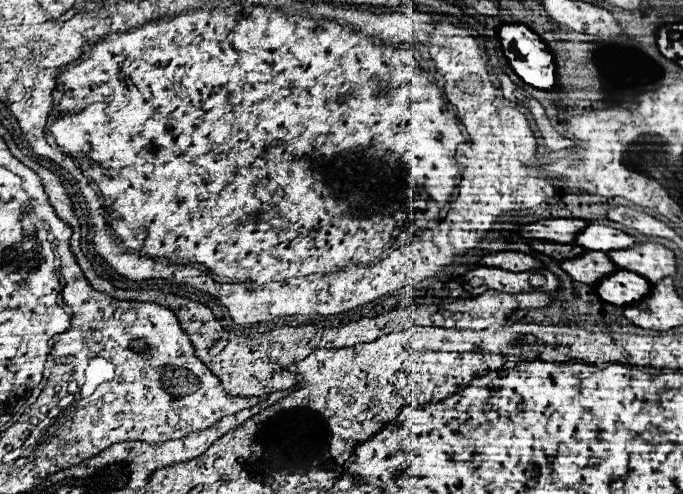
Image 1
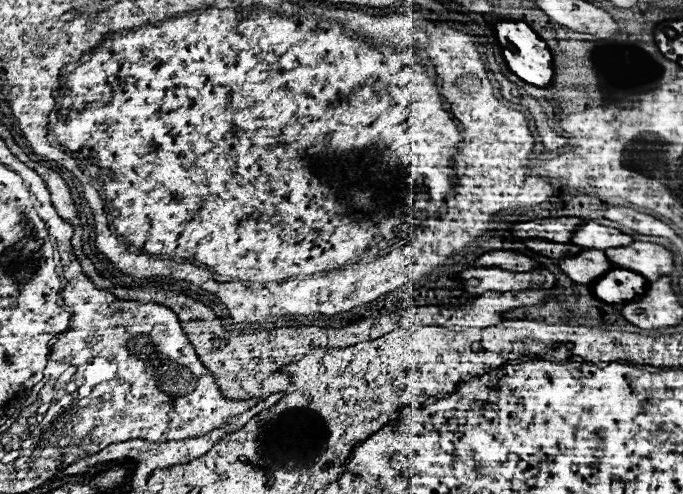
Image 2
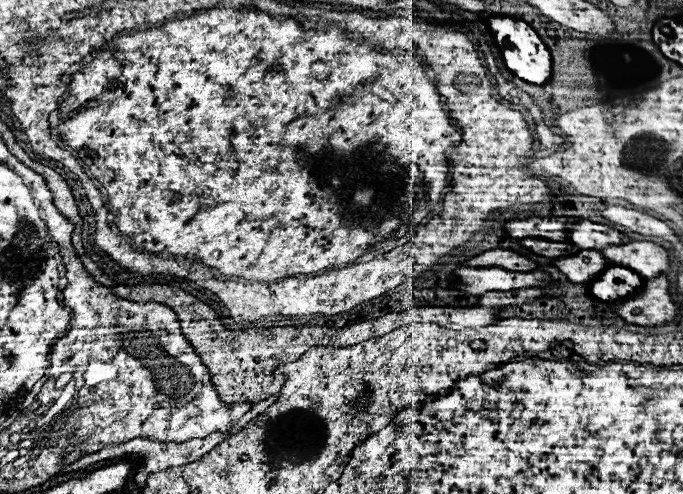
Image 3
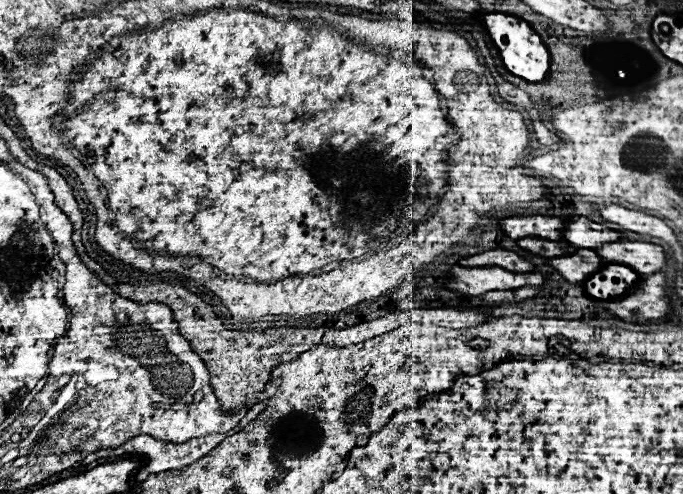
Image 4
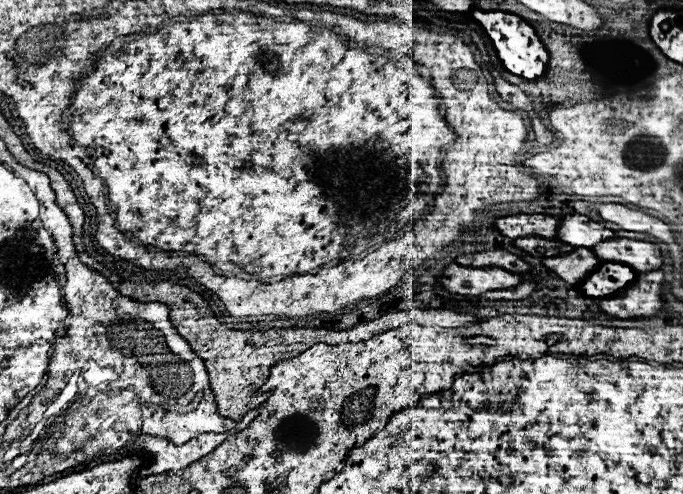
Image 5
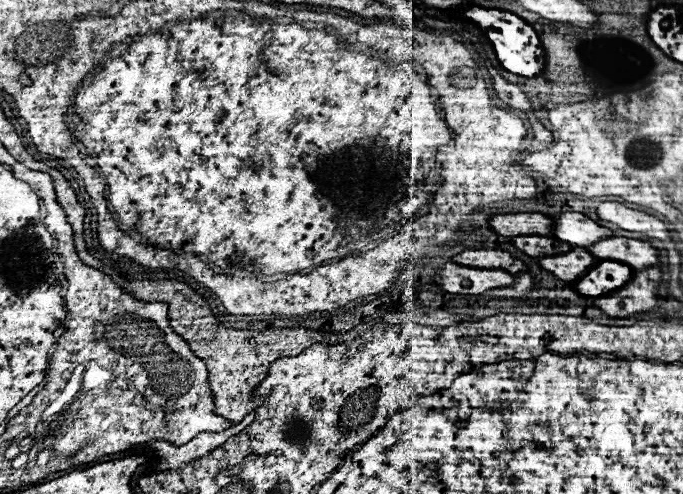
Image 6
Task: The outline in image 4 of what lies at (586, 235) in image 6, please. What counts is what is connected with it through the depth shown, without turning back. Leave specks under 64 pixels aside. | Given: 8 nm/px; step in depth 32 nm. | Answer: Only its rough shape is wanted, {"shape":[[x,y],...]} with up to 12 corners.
{"shape":[[574,216],[564,232],[576,248],[600,248],[622,236],[604,224]]}

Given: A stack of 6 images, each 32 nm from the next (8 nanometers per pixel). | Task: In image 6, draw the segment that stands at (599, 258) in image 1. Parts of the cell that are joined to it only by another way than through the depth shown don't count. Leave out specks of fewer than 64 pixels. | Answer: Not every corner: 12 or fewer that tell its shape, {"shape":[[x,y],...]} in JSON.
{"shape":[[586,248],[542,258],[540,266],[574,284],[598,260]]}

